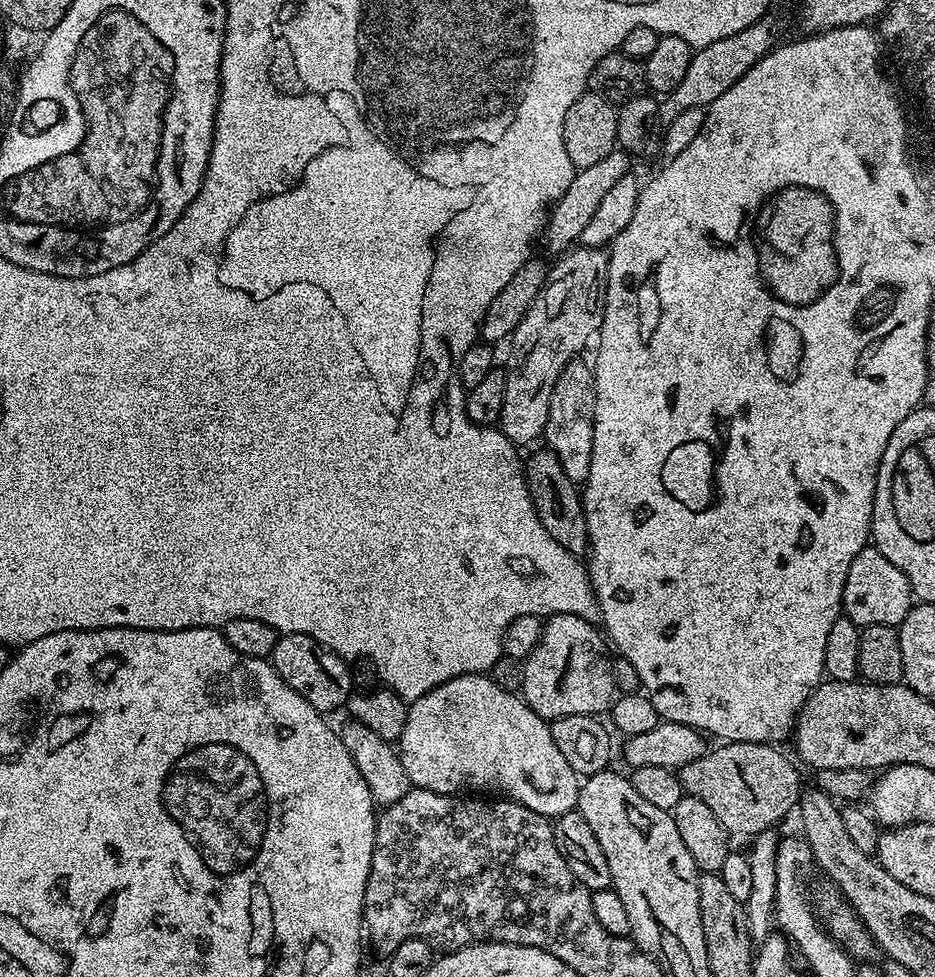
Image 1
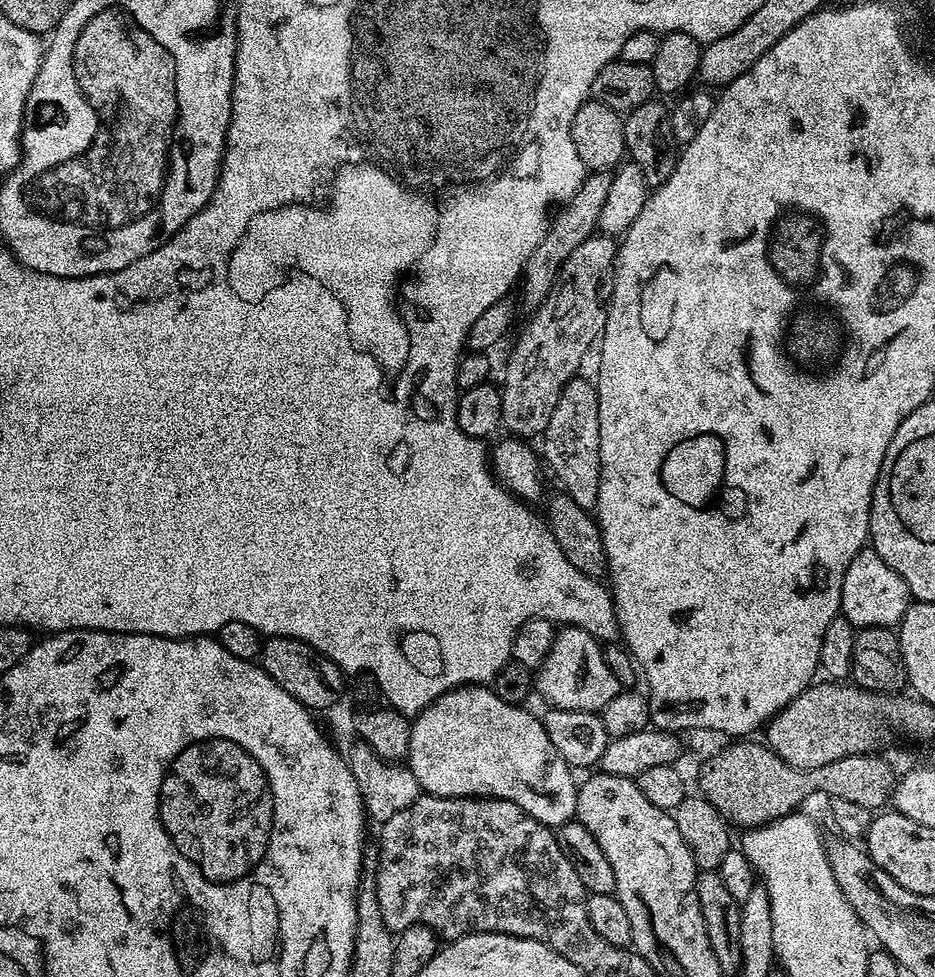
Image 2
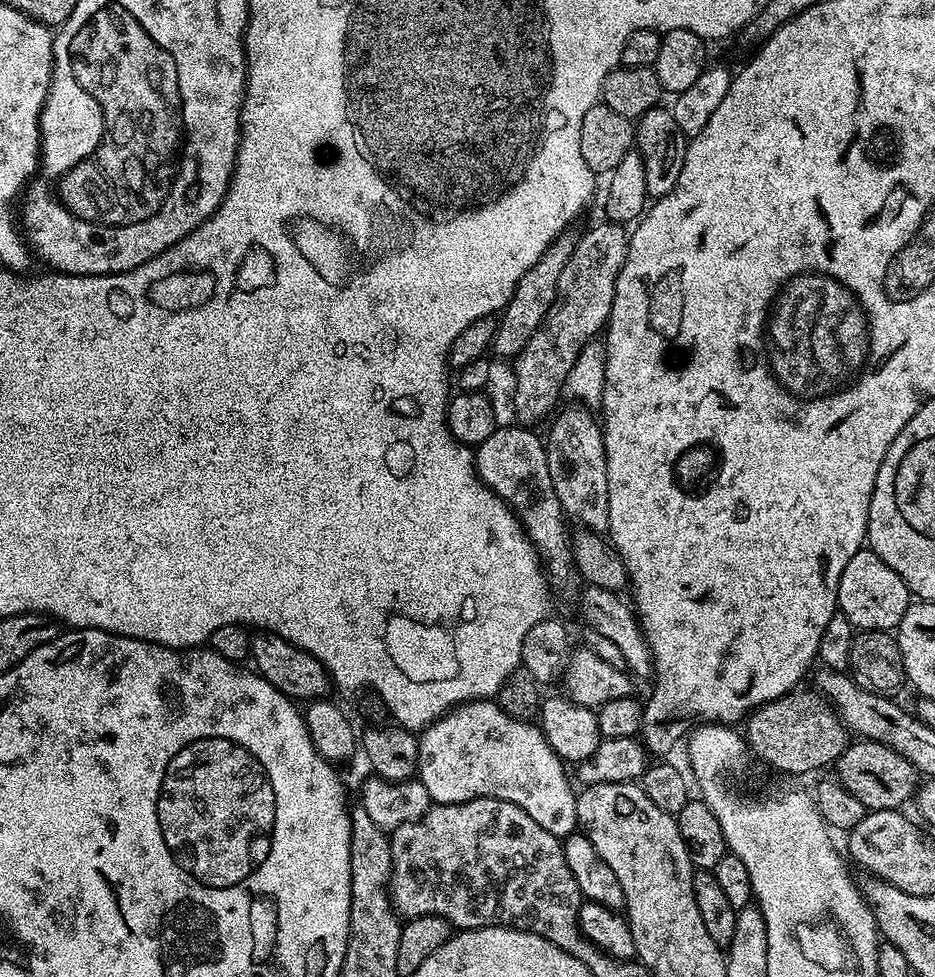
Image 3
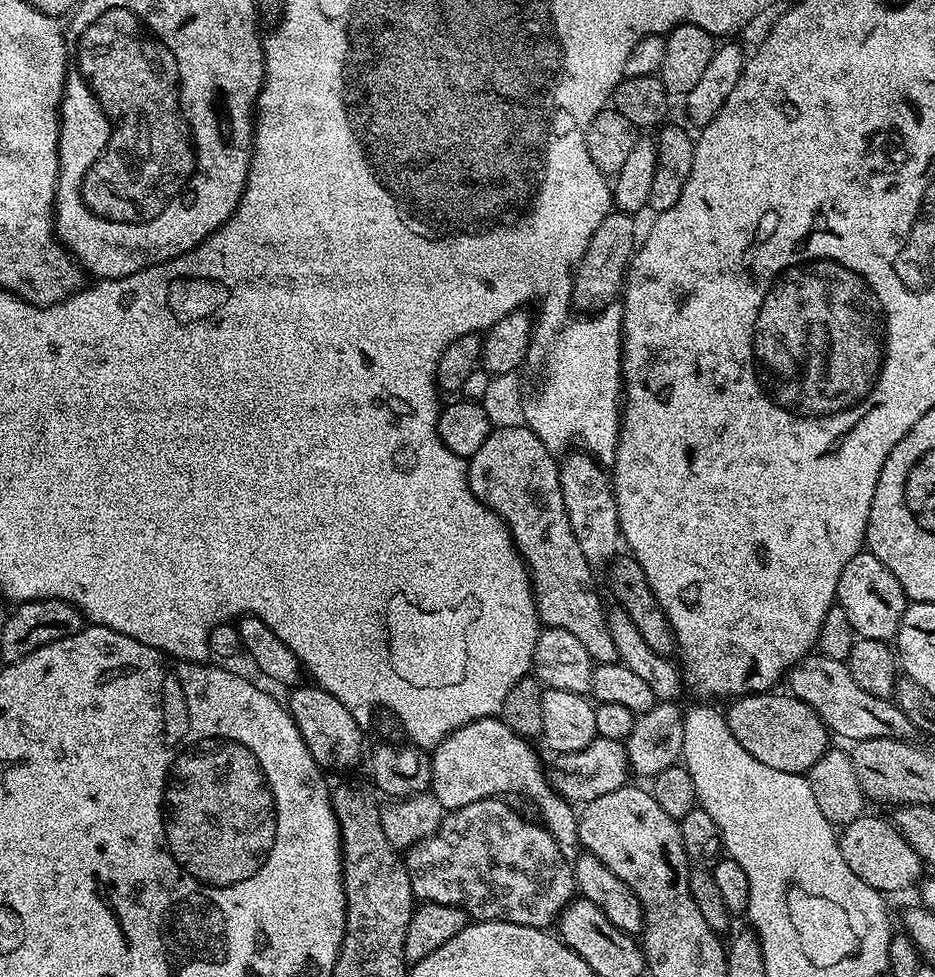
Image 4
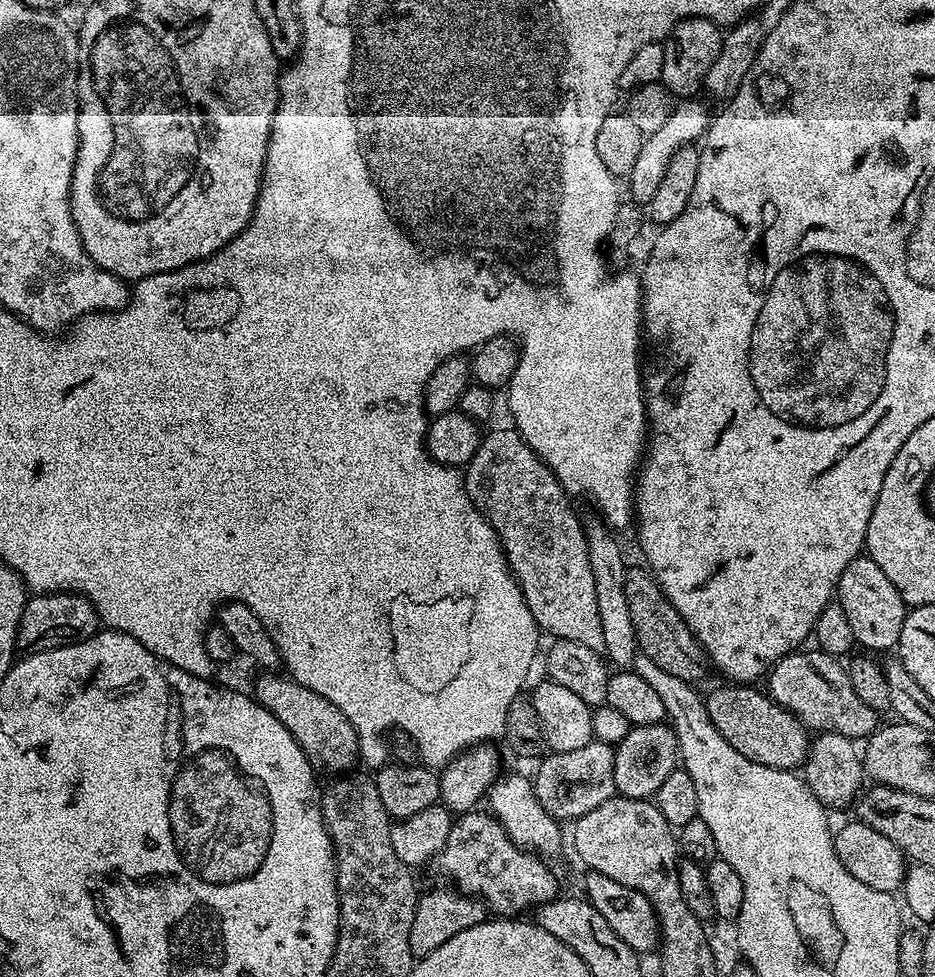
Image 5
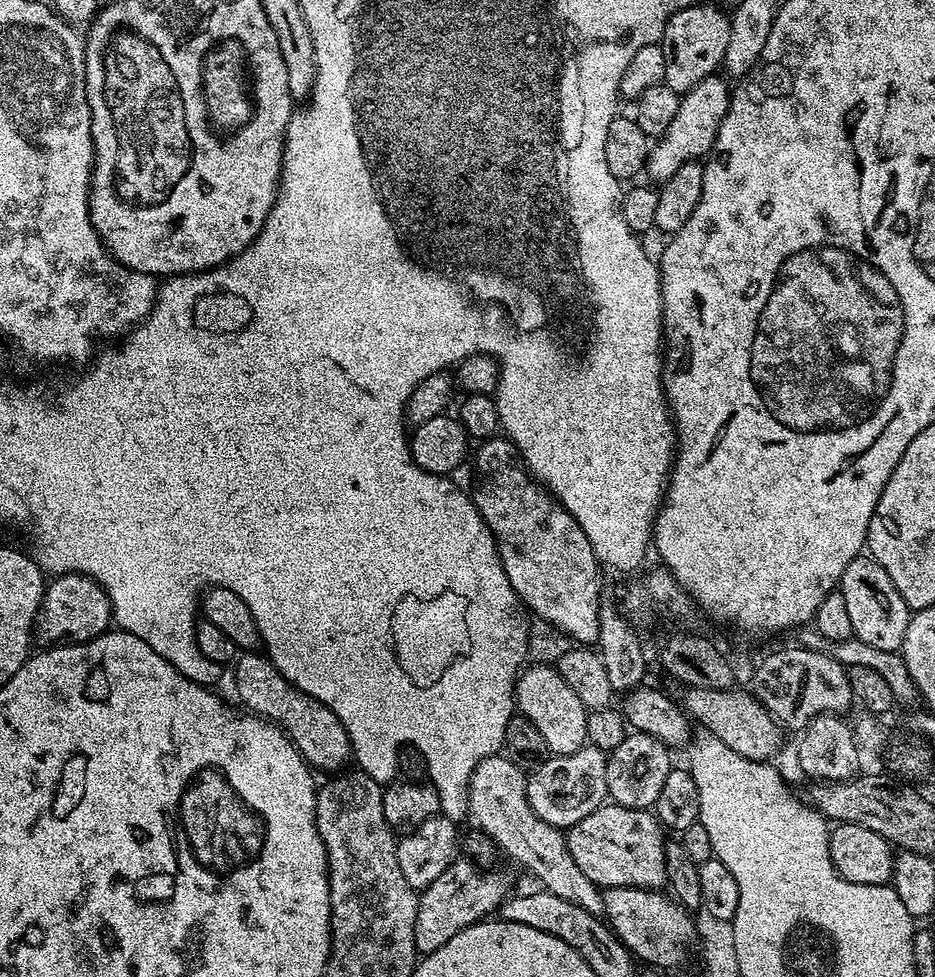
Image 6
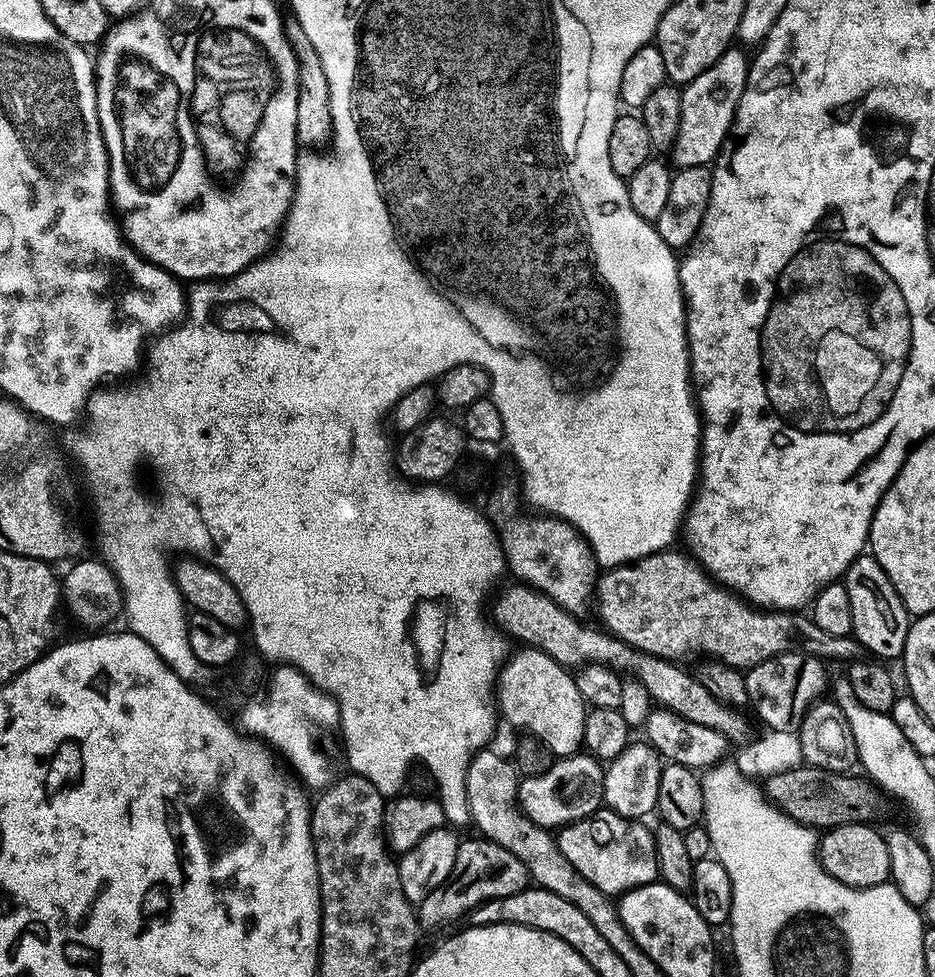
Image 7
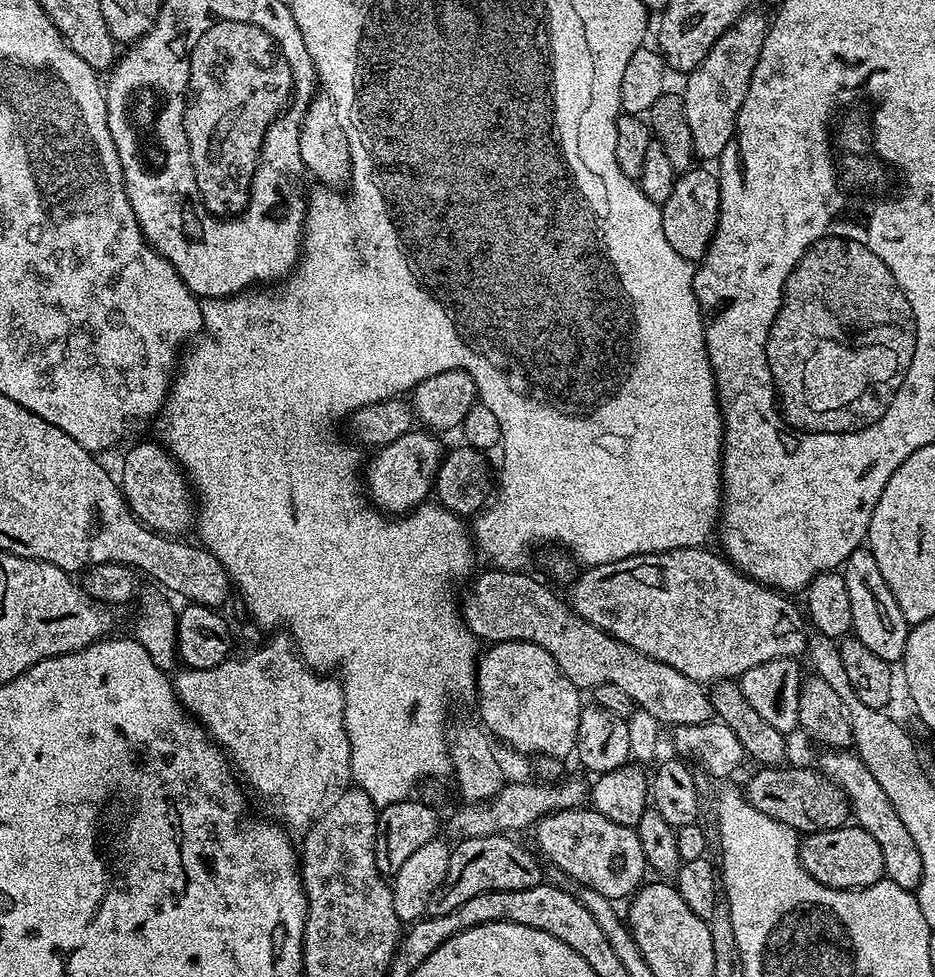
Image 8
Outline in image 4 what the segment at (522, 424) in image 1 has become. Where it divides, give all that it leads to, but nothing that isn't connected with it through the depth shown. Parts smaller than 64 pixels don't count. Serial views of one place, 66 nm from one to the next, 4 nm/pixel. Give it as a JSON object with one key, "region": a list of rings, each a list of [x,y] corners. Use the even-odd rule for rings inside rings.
{"region":[[[613,210],[606,218],[602,218],[602,226],[598,226],[598,230],[594,230],[582,258],[576,263],[572,277],[572,298],[577,309],[599,310],[621,295],[628,266],[638,244],[638,232],[636,236],[636,224],[632,220],[635,219],[629,213]]]}

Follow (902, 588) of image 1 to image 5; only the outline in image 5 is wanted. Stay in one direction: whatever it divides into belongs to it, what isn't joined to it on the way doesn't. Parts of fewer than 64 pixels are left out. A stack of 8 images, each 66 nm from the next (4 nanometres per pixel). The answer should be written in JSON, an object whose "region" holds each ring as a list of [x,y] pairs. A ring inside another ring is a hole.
{"region":[[[867,554],[857,556],[850,566],[846,566],[846,570],[842,570],[836,590],[838,603],[842,610],[846,610],[846,619],[850,621],[854,638],[861,649],[873,648],[879,654],[884,654],[899,645],[906,605],[898,590],[894,590],[894,582],[882,574],[878,562],[874,562]]]}

